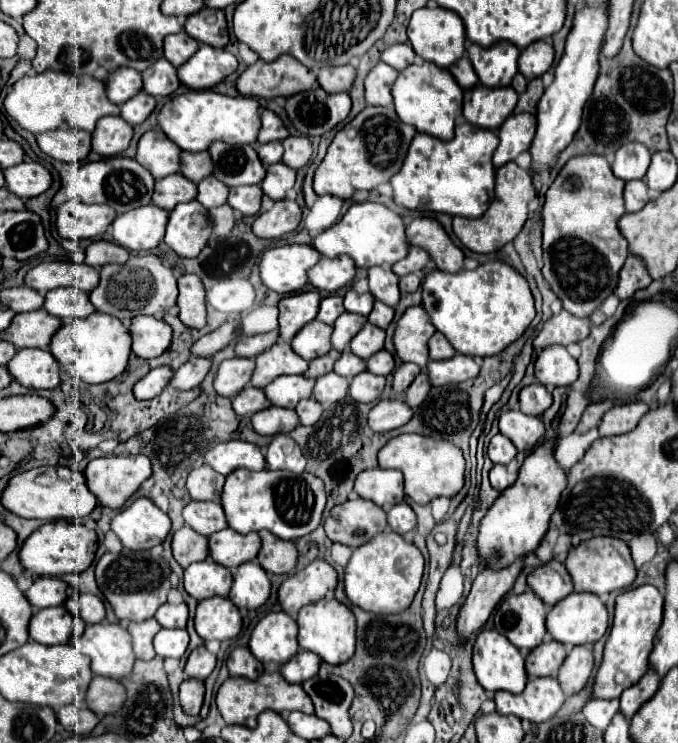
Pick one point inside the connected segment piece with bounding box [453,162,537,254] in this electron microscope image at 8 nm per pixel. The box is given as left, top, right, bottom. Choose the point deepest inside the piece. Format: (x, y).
(509, 211)

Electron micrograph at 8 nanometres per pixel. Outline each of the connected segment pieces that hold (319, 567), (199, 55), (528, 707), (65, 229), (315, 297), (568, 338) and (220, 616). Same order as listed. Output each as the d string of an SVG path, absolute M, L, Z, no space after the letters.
M315 560L311 562L307 568L303 568L301 572L289 576L281 588L279 588L279 604L283 608L283 612L299 612L303 606L307 604L313 604L313 602L319 602L327 596L329 590L335 590L337 588L337 572L333 566L329 566L325 560Z
M201 44L195 56L179 66L179 80L191 90L205 90L217 86L229 74L237 70L237 58L227 50L217 50L207 44Z
M533 678L521 694L495 692L495 706L499 714L515 714L529 722L543 722L557 714L565 694L555 678Z
M67 200L57 208L59 236L71 240L87 240L105 234L115 220L115 210L107 204L83 204L79 200Z
M297 292L279 302L279 330L283 340L291 340L319 312L319 292Z
M561 310L557 316L551 316L539 336L533 340L533 346L537 352L541 352L547 346L559 344L569 346L573 342L581 342L591 332L591 320L589 318L577 318L571 316L567 310Z
M207 598L197 606L195 630L203 640L235 638L241 632L241 614L229 598Z

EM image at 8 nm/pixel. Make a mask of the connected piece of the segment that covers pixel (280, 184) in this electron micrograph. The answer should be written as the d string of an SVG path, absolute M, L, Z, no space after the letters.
M279 162L279 164L271 164L267 168L267 176L265 176L261 188L271 200L283 200L287 196L287 190L293 188L293 184L295 184L295 170L291 170L283 162Z

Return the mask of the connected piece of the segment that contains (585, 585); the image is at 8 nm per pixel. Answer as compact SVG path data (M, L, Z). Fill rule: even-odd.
M595 536L585 542L581 542L577 548L573 548L565 560L565 568L573 578L575 592L593 592L597 596L609 594L613 590L629 588L637 576L629 546L611 536Z

